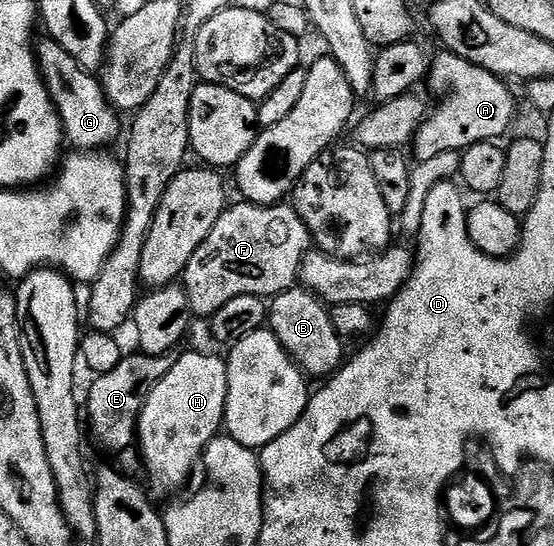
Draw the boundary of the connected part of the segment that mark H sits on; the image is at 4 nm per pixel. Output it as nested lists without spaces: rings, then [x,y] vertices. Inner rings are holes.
[[[189,352],[186,356],[183,354],[177,356],[175,366],[171,366],[171,370],[167,374],[167,378],[163,378],[159,382],[159,386],[155,386],[155,390],[151,390],[151,394],[147,398],[147,402],[143,406],[141,411],[141,420],[137,424],[137,440],[139,441],[139,447],[142,452],[142,458],[145,460],[145,467],[148,475],[152,478],[163,491],[169,492],[172,488],[177,488],[180,484],[185,484],[189,480],[189,475],[193,472],[193,467],[200,465],[203,460],[203,453],[205,447],[210,444],[211,441],[217,439],[219,433],[222,431],[225,423],[225,403],[227,402],[227,363],[224,359],[221,360],[217,356],[204,356],[201,352]]]

